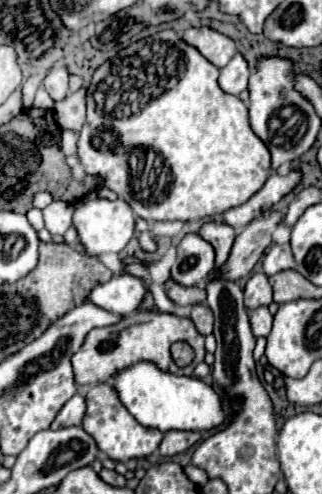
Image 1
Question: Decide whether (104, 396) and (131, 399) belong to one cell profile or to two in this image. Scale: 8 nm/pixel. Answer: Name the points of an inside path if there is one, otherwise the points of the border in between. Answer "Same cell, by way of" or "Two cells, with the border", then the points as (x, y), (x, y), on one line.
Two cells, with the border (108, 383), (117, 393), (119, 402), (129, 410), (130, 415), (133, 415), (139, 424), (149, 428), (156, 428), (164, 433)

